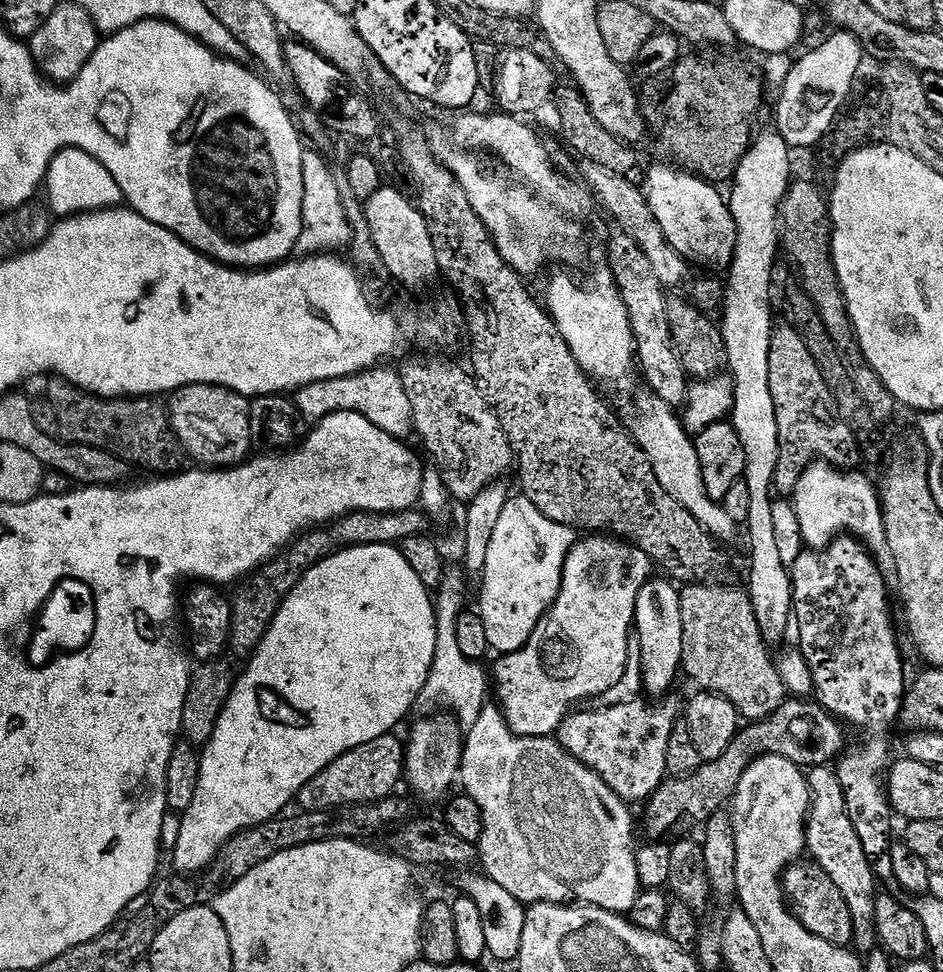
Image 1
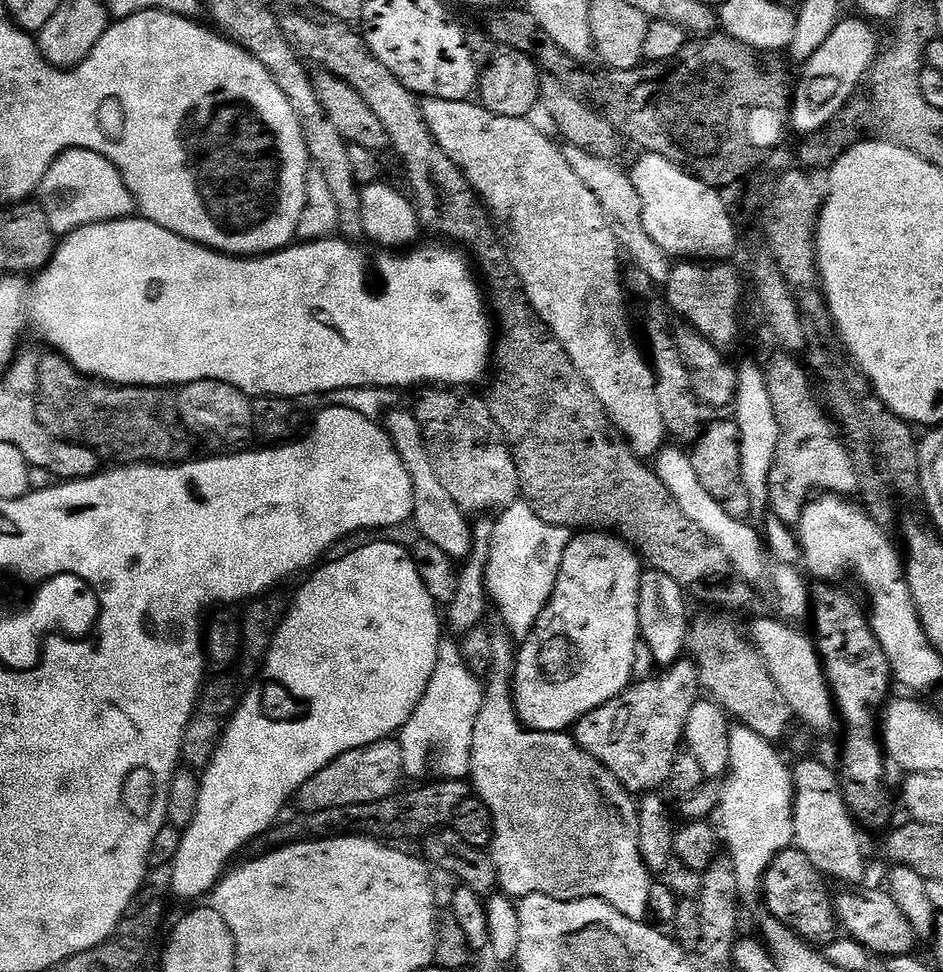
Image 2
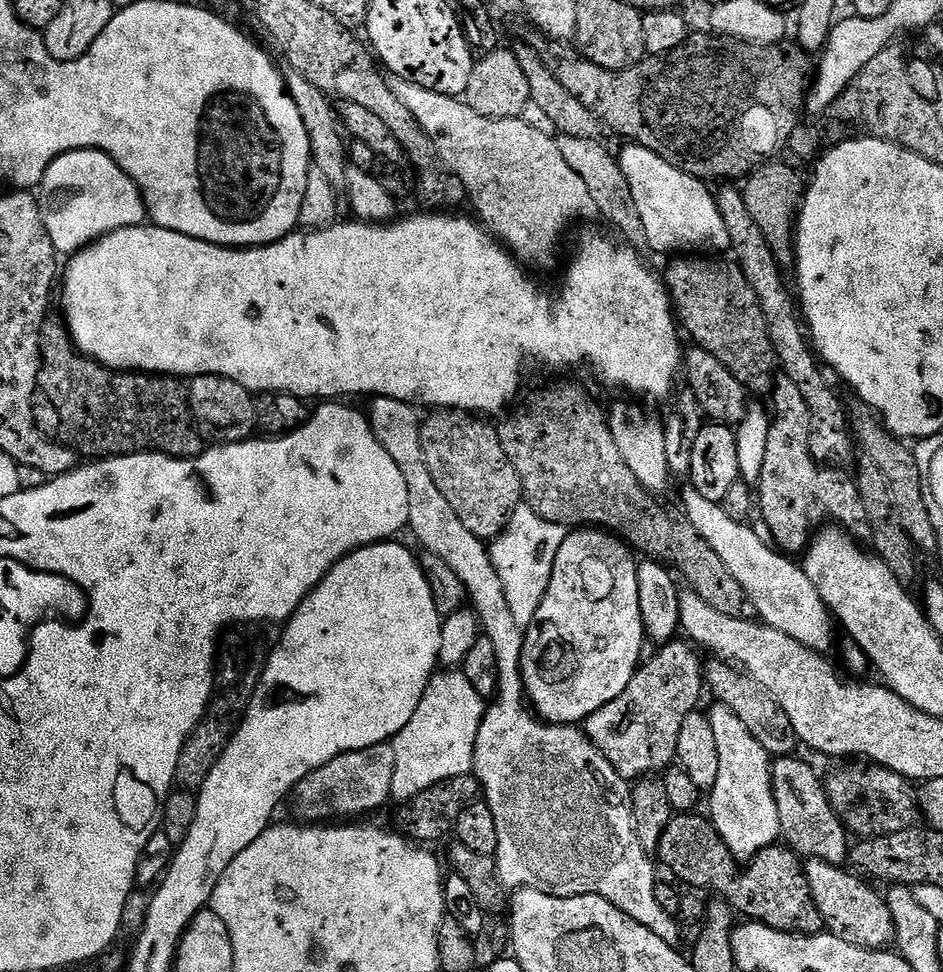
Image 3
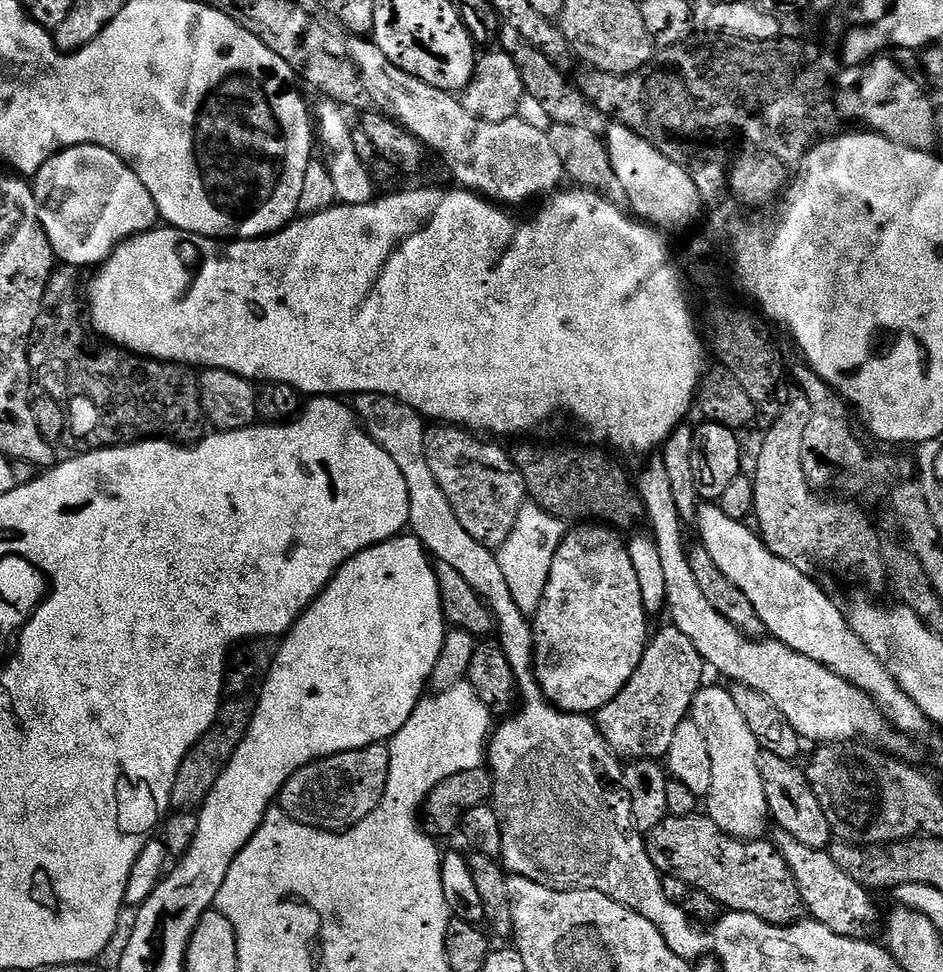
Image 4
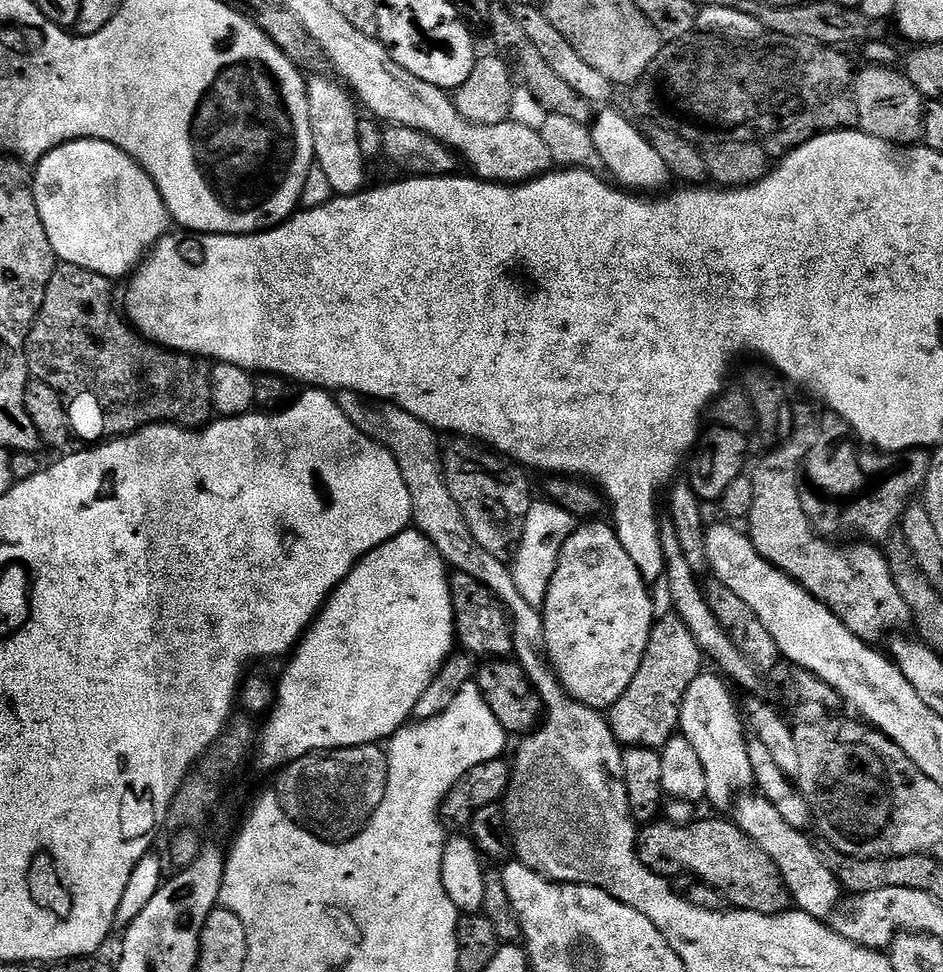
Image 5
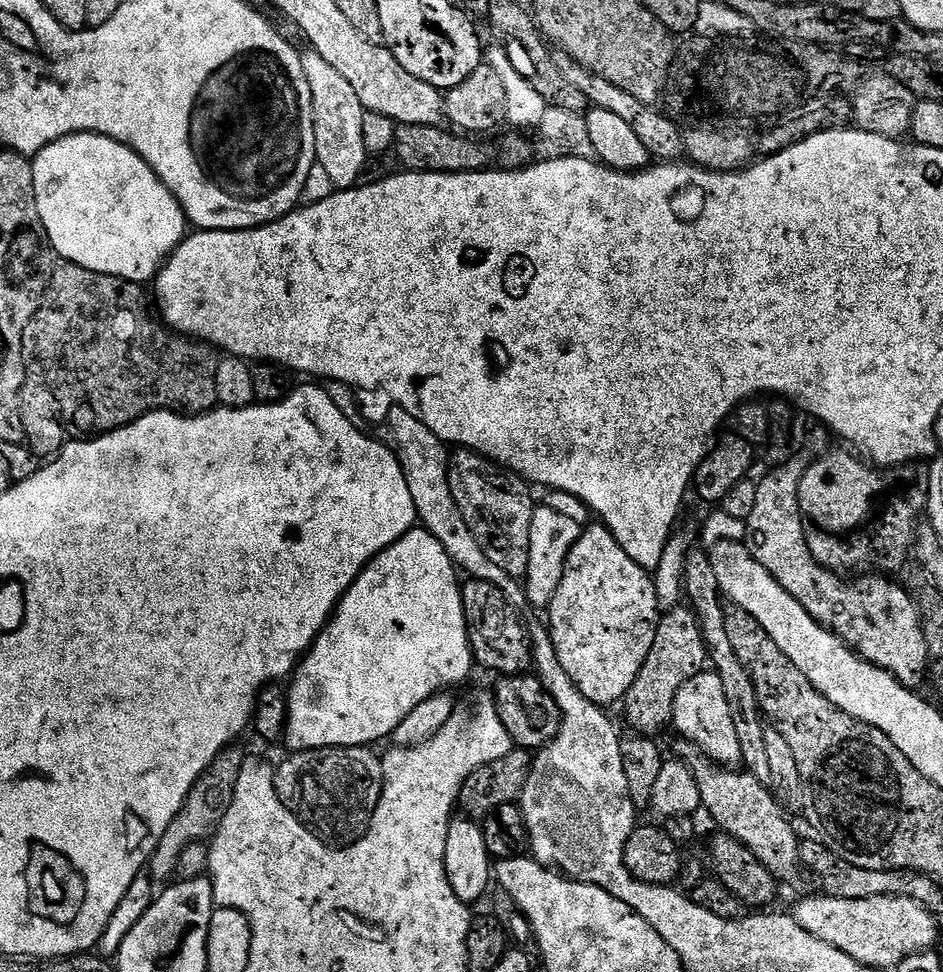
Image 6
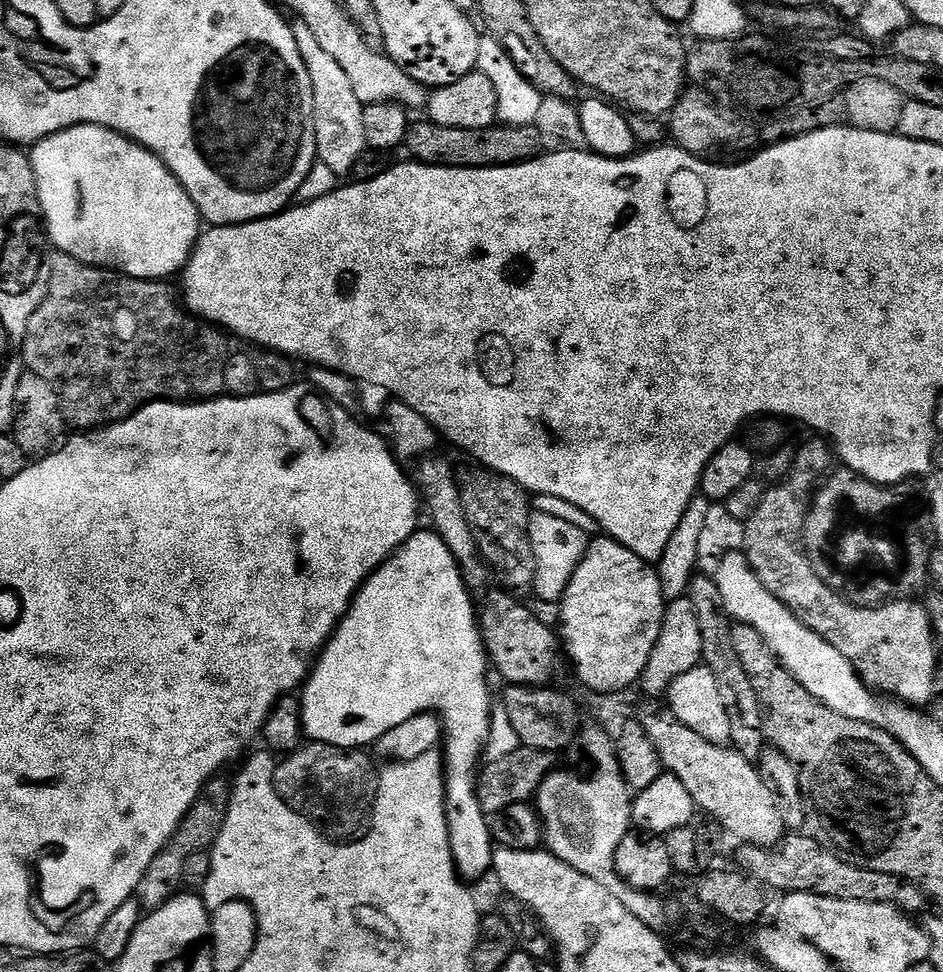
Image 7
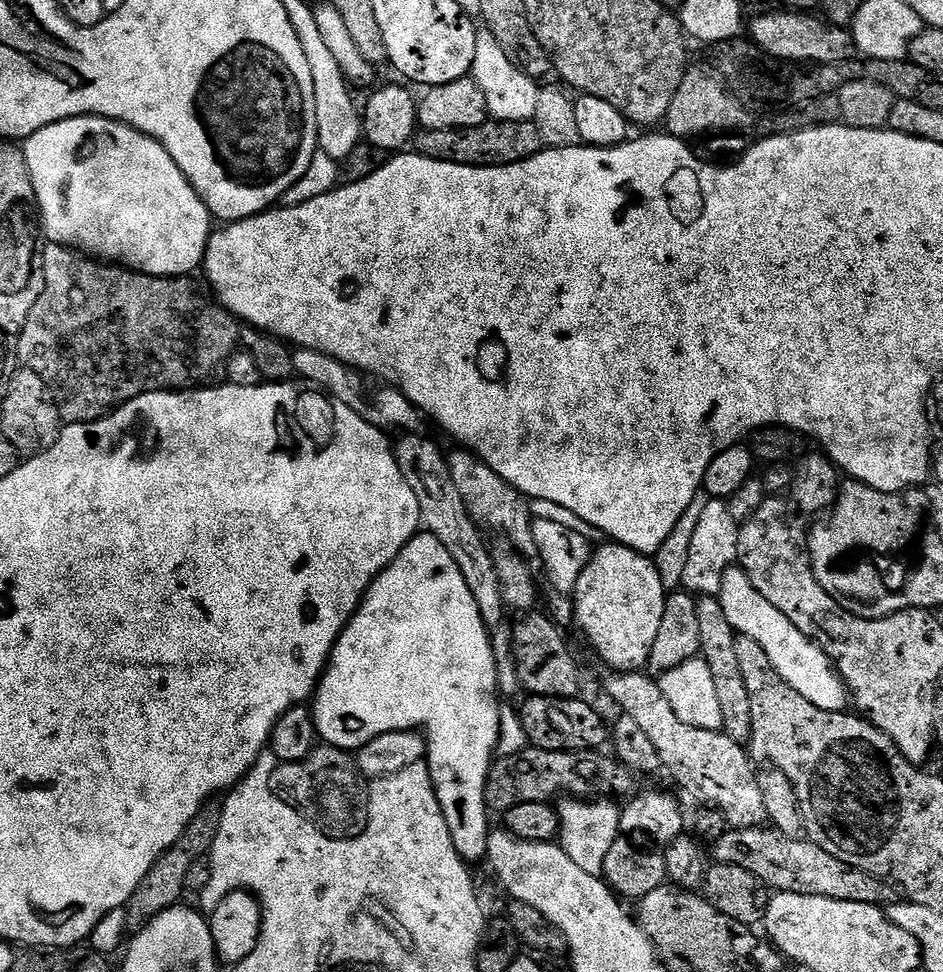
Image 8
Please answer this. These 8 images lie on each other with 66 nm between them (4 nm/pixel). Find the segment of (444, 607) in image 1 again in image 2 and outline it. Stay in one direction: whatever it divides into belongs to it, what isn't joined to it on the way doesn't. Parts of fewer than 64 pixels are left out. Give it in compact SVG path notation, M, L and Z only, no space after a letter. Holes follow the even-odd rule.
M441 639L430 686L426 686L422 702L418 702L414 714L410 714L406 726L398 733L405 777L426 775L432 764L432 756L438 763L444 764L448 771L445 773L451 779L463 780L471 773L474 722L478 722L478 710L482 710L483 697L481 677L463 664L459 643L455 639Z

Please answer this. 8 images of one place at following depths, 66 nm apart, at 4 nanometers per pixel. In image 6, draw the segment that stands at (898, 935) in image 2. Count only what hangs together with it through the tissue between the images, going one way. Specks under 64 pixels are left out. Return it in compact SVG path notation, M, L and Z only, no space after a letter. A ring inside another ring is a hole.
M684 746L684 749L678 752L678 756L687 763L688 769L694 774L703 811L705 813L708 811L712 815L713 822L720 827L717 829L723 835L733 836L735 840L745 844L777 881L798 883L800 872L802 873L800 862L802 840L801 837L796 837L791 822L784 817L785 809L776 799L771 787L760 784L758 778L754 778L747 770L733 770L731 767L716 764L691 747Z

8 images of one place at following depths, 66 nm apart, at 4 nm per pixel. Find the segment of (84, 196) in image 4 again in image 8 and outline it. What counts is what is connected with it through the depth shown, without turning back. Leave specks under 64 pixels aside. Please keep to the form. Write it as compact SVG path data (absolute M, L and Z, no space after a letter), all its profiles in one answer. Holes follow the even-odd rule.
M75 116L38 130L23 141L22 151L34 186L42 232L51 243L148 276L188 278L203 265L214 217L186 174L178 170L174 158L154 138L116 120Z

